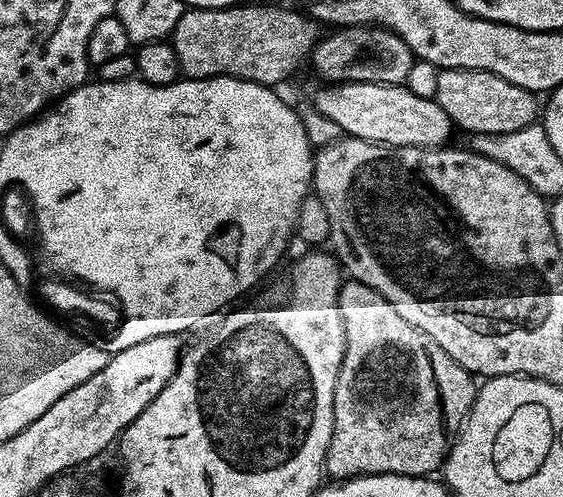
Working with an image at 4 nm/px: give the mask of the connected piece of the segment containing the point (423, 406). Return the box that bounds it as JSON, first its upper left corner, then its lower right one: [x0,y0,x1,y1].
[326,279,477,479]

